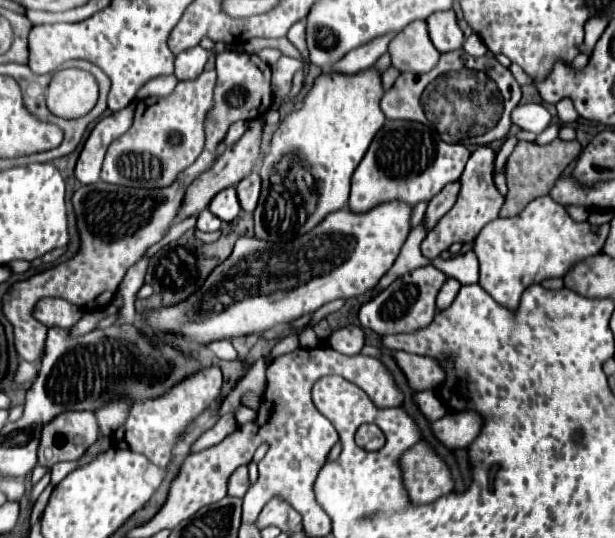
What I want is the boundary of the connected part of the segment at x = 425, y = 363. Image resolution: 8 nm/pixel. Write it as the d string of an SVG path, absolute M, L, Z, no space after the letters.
M395 351L393 355L395 355L399 367L403 369L403 373L407 375L411 389L415 389L415 391L435 389L445 381L445 369L439 363L439 359L413 355L413 353L405 353L405 351Z

